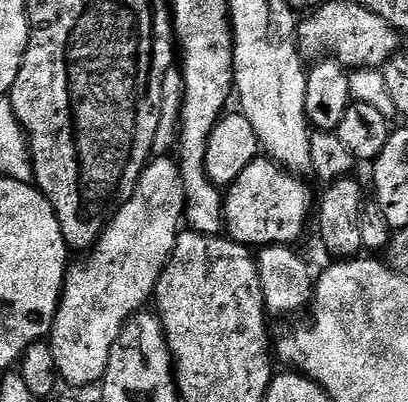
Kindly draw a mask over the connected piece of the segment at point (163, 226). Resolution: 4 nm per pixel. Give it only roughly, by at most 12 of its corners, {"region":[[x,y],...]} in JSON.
{"region":[[155,157],[49,334],[64,382],[102,382],[155,296],[185,221],[178,160]]}

